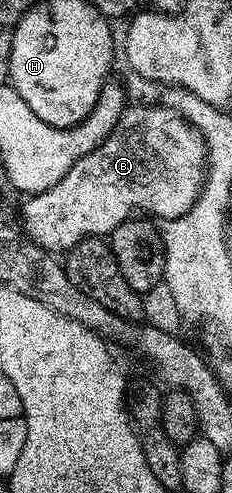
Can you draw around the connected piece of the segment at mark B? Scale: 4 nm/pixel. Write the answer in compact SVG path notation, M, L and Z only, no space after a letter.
M164 103L157 104L137 104L126 107L121 117L117 119L117 125L111 130L109 137L100 144L95 150L91 150L89 154L83 154L83 158L79 158L79 162L75 162L75 166L71 166L71 170L67 170L67 174L63 174L63 178L59 182L55 182L55 186L51 186L42 192L34 192L28 197L29 200L21 208L21 224L24 235L32 240L34 244L38 244L40 248L44 248L50 254L64 254L70 248L74 248L81 240L85 240L88 236L105 238L112 234L124 220L130 219L134 214L148 214L150 217L158 218L162 221L174 220L183 214L187 214L191 210L191 206L195 206L195 202L199 198L203 187L203 177L207 172L207 161L209 158L209 148L205 145L205 139L201 137L200 132L193 127L189 121L184 120L178 112L173 108L165 107Z

